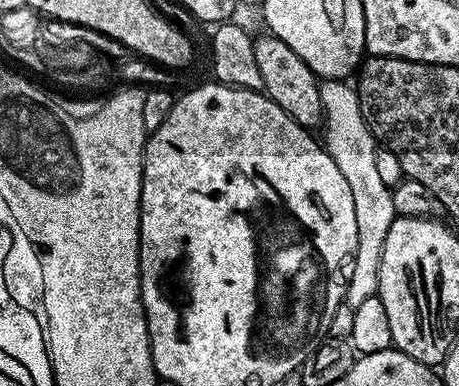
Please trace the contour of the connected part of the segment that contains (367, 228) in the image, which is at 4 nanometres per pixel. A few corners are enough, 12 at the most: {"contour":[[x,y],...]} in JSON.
{"contour":[[326,79],[323,146],[351,188],[359,237],[345,302],[377,294],[398,218],[379,144],[348,82]]}

